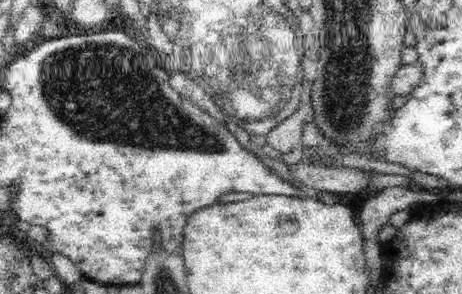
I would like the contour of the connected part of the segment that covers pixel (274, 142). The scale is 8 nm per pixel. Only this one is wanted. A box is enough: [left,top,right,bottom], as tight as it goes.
[266,102,310,153]

